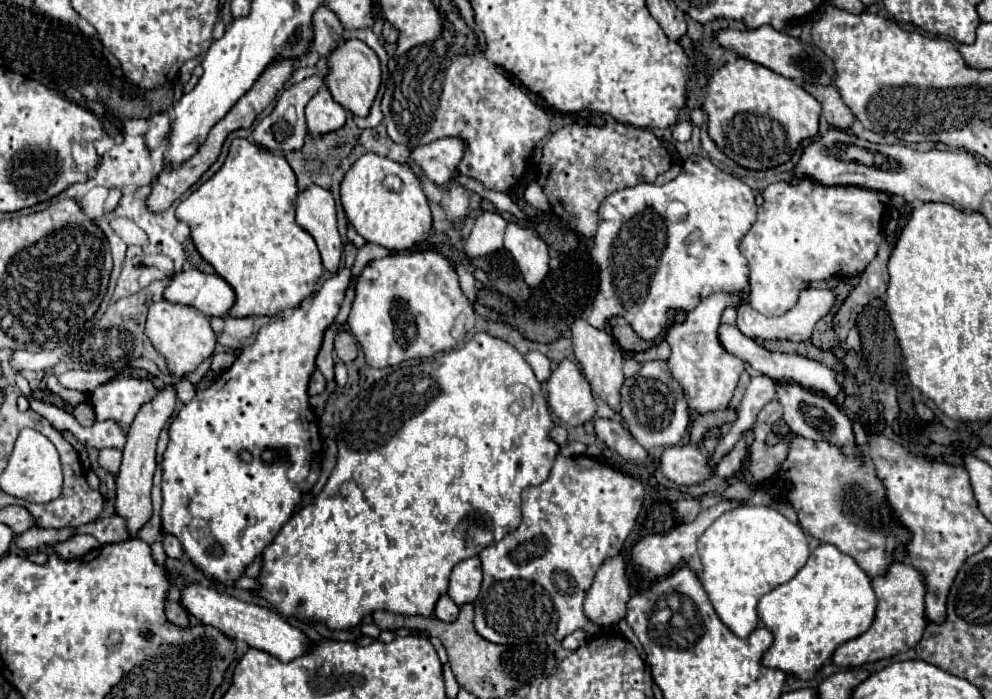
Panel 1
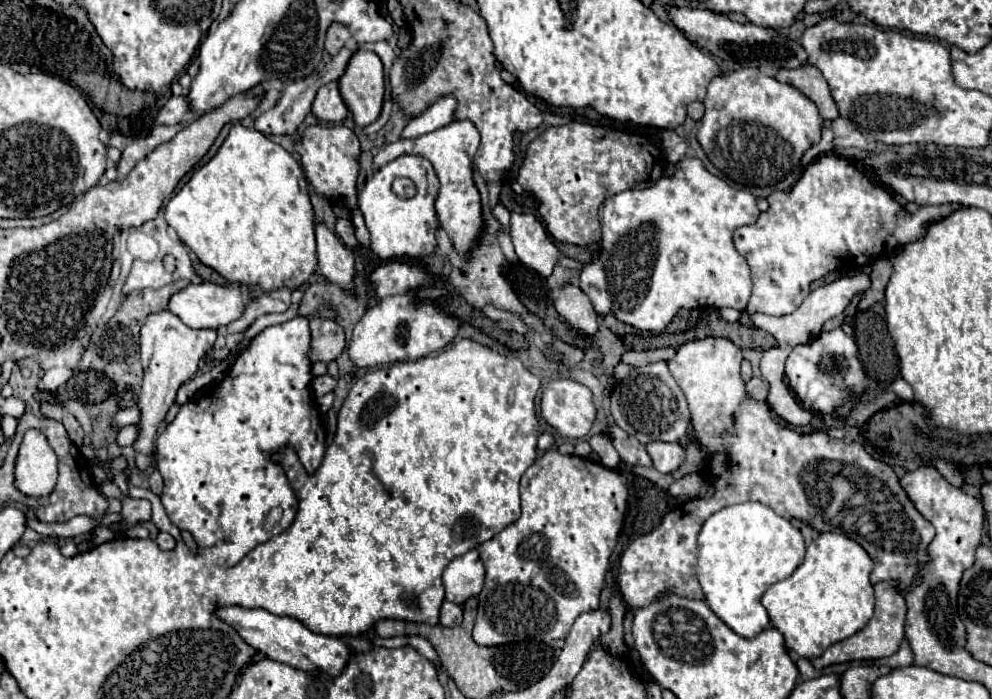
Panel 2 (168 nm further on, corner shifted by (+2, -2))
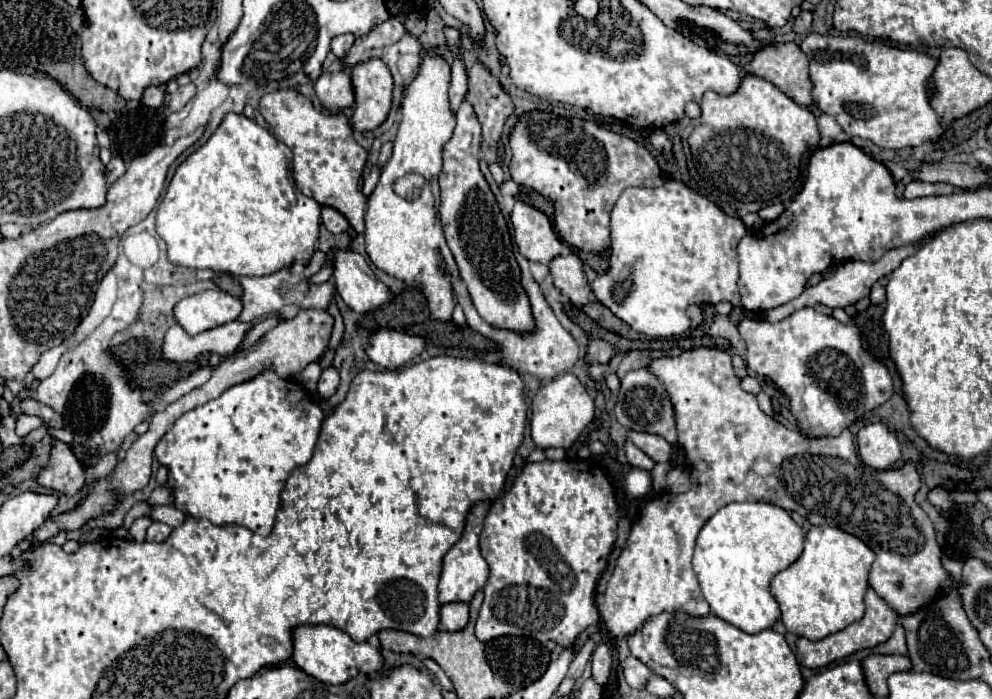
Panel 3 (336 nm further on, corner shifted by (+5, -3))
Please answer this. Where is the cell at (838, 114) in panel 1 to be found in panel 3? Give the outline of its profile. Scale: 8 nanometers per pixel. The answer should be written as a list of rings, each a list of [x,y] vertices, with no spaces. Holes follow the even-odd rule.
[[[772,44],[758,52],[752,62],[752,74],[776,84],[786,96],[800,106],[812,106],[812,80],[808,74],[808,60],[794,44]]]

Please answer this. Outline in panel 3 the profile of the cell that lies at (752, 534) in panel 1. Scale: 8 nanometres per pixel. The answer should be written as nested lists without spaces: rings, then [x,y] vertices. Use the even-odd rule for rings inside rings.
[[[736,502],[720,508],[700,530],[692,560],[710,612],[746,634],[772,628],[780,618],[780,608],[770,594],[770,580],[794,564],[802,548],[802,528],[774,504]]]

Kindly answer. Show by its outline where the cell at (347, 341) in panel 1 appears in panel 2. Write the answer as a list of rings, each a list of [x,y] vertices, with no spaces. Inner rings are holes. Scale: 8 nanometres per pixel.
[[[311,317],[309,329],[311,329],[311,351],[309,351],[311,363],[317,361],[329,363],[341,355],[341,351],[345,349],[345,333],[341,325],[337,325],[333,319]]]

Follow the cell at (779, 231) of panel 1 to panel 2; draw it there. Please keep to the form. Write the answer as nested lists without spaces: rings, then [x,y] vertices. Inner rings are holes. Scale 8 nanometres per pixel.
[[[821,155],[805,169],[789,195],[787,191],[775,191],[767,201],[771,207],[759,215],[755,225],[735,231],[735,247],[751,267],[751,299],[757,299],[757,313],[767,315],[793,313],[811,291],[815,279],[841,265],[843,269],[865,265],[885,249],[923,239],[931,223],[963,207],[959,203],[943,203],[907,213],[863,167],[837,155]]]

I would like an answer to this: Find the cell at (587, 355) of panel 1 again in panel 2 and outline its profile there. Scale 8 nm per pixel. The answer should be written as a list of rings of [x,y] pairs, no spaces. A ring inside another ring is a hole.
[[[573,283],[563,285],[557,299],[555,299],[555,309],[579,333],[589,335],[589,337],[595,335],[595,331],[597,331],[597,313],[591,305],[591,299],[583,293],[581,287],[577,287]]]

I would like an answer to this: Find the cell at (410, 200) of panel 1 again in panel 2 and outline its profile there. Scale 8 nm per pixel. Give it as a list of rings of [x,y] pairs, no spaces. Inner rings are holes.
[[[401,155],[387,165],[383,165],[369,181],[365,181],[363,191],[359,193],[359,209],[365,217],[367,229],[371,233],[371,251],[381,259],[419,259],[427,255],[435,255],[437,239],[435,231],[439,229],[437,213],[435,213],[435,199],[439,193],[439,179],[433,165],[425,157],[411,157]],[[397,177],[409,177],[415,187],[417,195],[411,199],[401,199],[391,191],[391,183]]]

